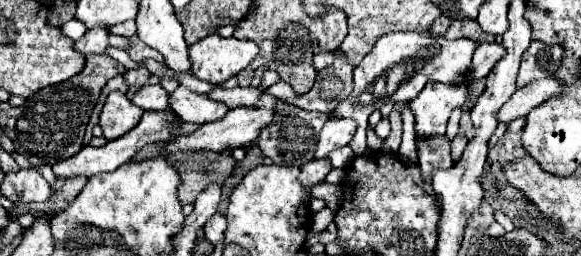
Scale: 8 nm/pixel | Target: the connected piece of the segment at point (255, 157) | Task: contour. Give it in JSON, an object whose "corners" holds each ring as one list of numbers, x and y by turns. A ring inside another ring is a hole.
{"corners":[[252,144,252,146,246,150,246,158,244,158,242,162,238,162,238,164,236,164,236,168,234,168,232,176,224,182,224,188,222,188,222,200,220,200,220,212,226,212,228,196,232,194,234,186,244,178,244,174,246,174,246,172,250,172,252,168,256,168,256,166,258,166,258,164,262,164,262,162,264,162,264,154,262,154,262,150,260,150,256,144]]}

